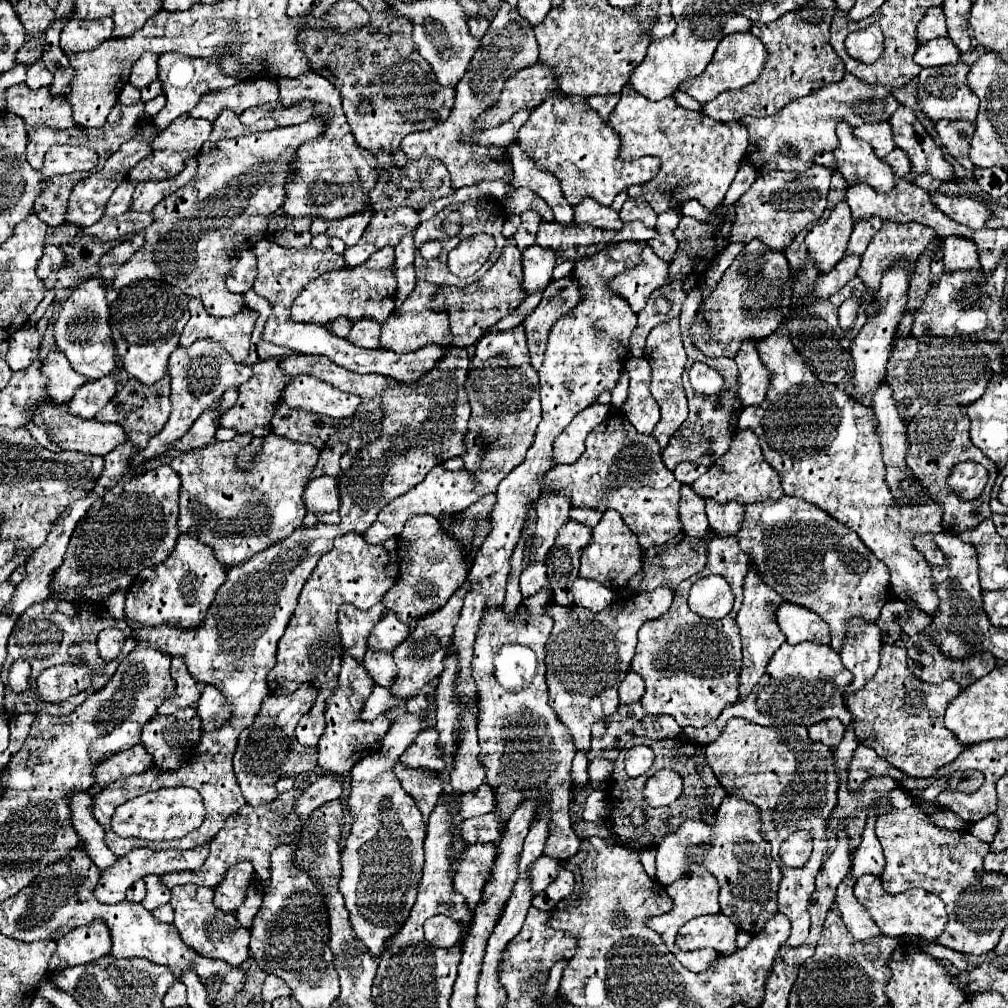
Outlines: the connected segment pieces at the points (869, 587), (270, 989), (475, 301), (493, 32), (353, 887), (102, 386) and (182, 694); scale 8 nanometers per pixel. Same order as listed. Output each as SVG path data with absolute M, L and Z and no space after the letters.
M781 497L779 501L761 501L745 507L745 521L737 535L739 545L749 553L763 581L773 587L789 603L797 603L817 611L831 627L831 647L841 649L845 637L845 621L851 617L865 617L867 621L877 621L881 607L891 599L889 593L889 569L863 545L863 541L845 527L837 523L823 509L807 503L799 497Z
M267 975L265 981L263 981L263 991L261 991L261 997L263 1001L273 1001L281 995L291 995L291 989L287 987L287 983L283 983L283 979L275 977L275 975Z
M509 243L503 247L499 259L493 263L493 267L475 283L467 287L441 287L437 285L435 295L431 297L431 307L439 311L447 311L451 321L451 333L453 343L457 347L469 347L477 339L483 337L483 333L493 327L501 317L513 313L519 303L527 297L521 285L521 251Z
M503 3L495 19L491 21L485 37L481 39L481 47L475 51L463 79L455 87L457 95L455 95L455 105L451 109L451 115L447 117L447 121L435 125L429 131L407 135L401 141L401 149L405 151L405 155L409 159L437 157L439 161L443 161L447 171L451 173L455 189L465 187L465 185L477 185L479 181L485 181L485 179L497 179L511 185L513 167L511 167L507 149L485 147L481 143L467 143L461 139L475 137L481 133L481 131L475 131L475 119L479 119L483 111L491 109L497 103L503 91L503 83L511 79L515 71L519 71L521 67L535 65L537 59L539 59L539 47L537 47L533 25L527 23L523 17L519 17L517 9Z
M433 693L427 695L429 713L423 721L417 715L405 713L387 731L381 749L375 755L363 757L351 769L351 795L347 799L353 823L345 849L341 851L341 879L339 891L345 897L351 927L357 939L371 951L379 963L387 941L403 927L409 911L417 899L423 869L423 841L425 825L421 811L411 795L407 795L393 773L399 755L411 745L421 729L435 725Z
M115 373L107 375L103 379L97 379L97 381L89 381L87 385L83 385L75 393L73 401L69 401L71 415L77 415L81 419L93 419L95 413L101 407L105 407L107 401L117 393L115 385L117 385Z
M173 657L173 661L171 661L171 675L173 675L177 687L169 695L169 699L165 699L159 705L159 713L161 715L171 715L171 713L175 713L175 711L179 711L183 707L193 707L197 703L199 695L205 689L205 683L197 683L189 675L189 671L187 671L187 667L185 667L181 657Z

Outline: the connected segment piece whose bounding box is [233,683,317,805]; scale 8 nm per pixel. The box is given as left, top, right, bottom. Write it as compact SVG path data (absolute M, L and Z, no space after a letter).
M303 683L297 691L285 697L267 695L261 703L261 711L253 725L247 727L237 741L237 751L233 755L233 769L239 779L239 787L249 805L263 805L277 799L275 783L283 775L297 775L311 771L317 765L317 755L313 747L303 747L295 739L295 727L299 719L311 709L317 699L317 687L313 683Z

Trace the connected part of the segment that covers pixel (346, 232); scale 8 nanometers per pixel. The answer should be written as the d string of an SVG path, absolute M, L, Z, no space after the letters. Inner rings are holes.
M367 207L355 215L349 215L347 219L331 219L331 223L327 223L327 219L313 219L311 223L311 233L327 233L329 237L341 237L345 241L345 245L355 245L361 239L361 233L365 231L365 227L371 221L373 211Z

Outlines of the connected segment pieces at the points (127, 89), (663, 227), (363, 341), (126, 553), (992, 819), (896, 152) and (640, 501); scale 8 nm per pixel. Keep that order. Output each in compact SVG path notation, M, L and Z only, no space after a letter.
M125 85L121 95L119 95L119 103L123 103L123 105L137 105L139 101L141 101L139 89L135 89L133 85Z
M669 207L667 211L659 213L659 217L657 217L657 227L655 227L655 229L657 229L659 233L671 233L671 231L677 227L679 219L681 219L681 215L677 213L677 209Z
M359 319L357 325L353 325L351 333L347 335L347 341L351 341L357 347L377 349L379 347L379 323L375 323L375 319Z
M161 465L139 475L123 475L77 523L65 559L55 571L55 589L95 587L119 575L135 577L139 571L163 563L179 537L179 487L181 479L171 465Z
M987 815L985 819L973 823L973 825L969 827L969 831L971 831L975 837L979 837L981 841L991 843L991 841L993 841L993 835L995 835L995 831L997 831L997 817L995 817L995 815Z
M897 147L897 149L893 149L893 151L891 151L883 161L891 165L891 169L893 169L895 177L905 177L905 175L909 175L909 173L911 173L911 161L907 159L905 151L903 151L903 149L899 149L899 147Z
M621 411L607 415L607 419L587 435L585 453L575 463L555 465L543 479L543 487L563 489L573 505L593 507L597 511L619 511L629 529L643 539L639 541L641 549L669 541L683 527L679 517L681 483L673 477L673 471L663 465L657 439L635 431Z

